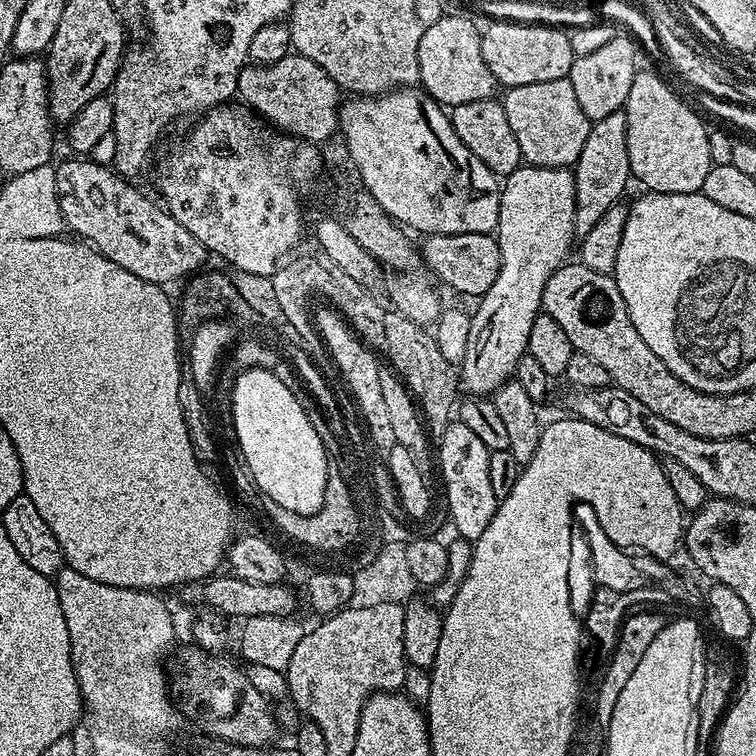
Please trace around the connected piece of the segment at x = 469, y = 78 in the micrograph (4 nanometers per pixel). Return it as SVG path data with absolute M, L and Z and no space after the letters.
M445 14L438 22L425 27L422 42L418 42L420 84L437 104L455 106L462 102L490 100L497 95L498 85L482 58L480 38L464 14Z

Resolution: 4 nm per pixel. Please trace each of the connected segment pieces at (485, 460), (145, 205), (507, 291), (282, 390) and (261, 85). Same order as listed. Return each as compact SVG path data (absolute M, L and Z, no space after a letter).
M459 422L449 423L439 433L438 440L438 472L444 475L444 492L448 495L448 512L452 515L453 526L456 527L455 535L461 540L474 542L482 538L486 526L490 526L498 503L494 489L490 486L489 450L470 431L470 426Z
M91 158L72 159L76 160L55 165L58 210L62 210L71 232L88 241L110 262L118 262L122 270L130 270L130 274L138 274L151 284L169 286L204 268L204 259L210 256L208 249L155 199L143 196L109 165L96 164Z
M524 164L508 176L503 177L500 190L500 209L494 235L502 254L502 270L494 286L479 297L476 312L471 313L470 338L466 342L466 358L458 365L458 380L465 393L487 397L497 392L507 380L513 379L516 364L528 351L530 329L542 314L546 282L569 259L568 251L573 251L577 239L574 226L576 191L574 190L575 171L572 168L543 168Z
M250 368L235 377L230 389L232 424L236 427L239 455L250 466L254 482L265 496L274 498L298 515L312 515L321 506L326 490L329 456L323 439L298 406L294 394L265 368Z
M289 54L286 58L282 58L273 64L249 63L238 74L236 96L239 99L244 99L245 101L241 101L253 113L261 112L276 127L273 129L294 136L297 140L307 140L310 144L320 146L323 145L323 140L328 140L332 135L334 137L337 135L342 90L334 82L334 78L330 78L330 74L326 74L326 70L322 70L322 66L318 66L318 62L314 62L305 56Z

